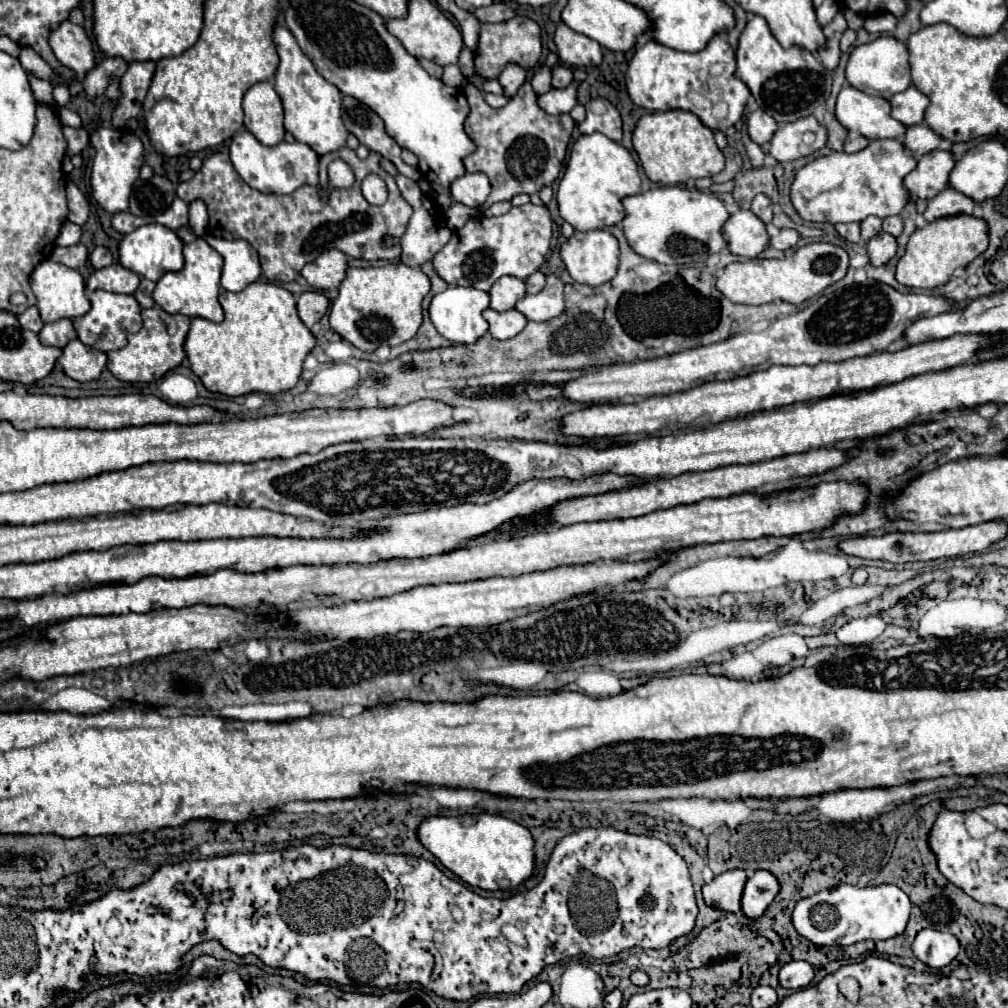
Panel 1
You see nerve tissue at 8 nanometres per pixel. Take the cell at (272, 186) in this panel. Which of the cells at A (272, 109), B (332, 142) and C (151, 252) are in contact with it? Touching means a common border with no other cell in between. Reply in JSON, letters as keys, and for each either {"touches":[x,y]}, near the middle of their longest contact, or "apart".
{"A":{"touches":[259,140]},"B":{"touches":[309,145]},"C":"apart"}

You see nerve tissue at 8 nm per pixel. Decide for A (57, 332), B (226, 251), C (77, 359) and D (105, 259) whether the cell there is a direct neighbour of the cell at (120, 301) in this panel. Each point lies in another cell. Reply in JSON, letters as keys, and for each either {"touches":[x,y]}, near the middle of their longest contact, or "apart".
{"A":{"touches":[74,328]},"B":"apart","C":{"touches":[91,346]},"D":"apart"}

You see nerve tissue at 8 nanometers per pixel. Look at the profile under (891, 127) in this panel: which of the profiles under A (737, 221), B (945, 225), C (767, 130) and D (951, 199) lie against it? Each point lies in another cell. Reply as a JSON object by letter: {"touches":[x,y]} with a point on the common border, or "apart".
{"A":"apart","B":"apart","C":"apart","D":"apart"}

